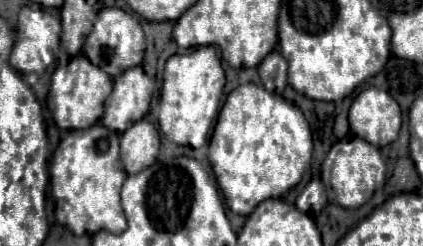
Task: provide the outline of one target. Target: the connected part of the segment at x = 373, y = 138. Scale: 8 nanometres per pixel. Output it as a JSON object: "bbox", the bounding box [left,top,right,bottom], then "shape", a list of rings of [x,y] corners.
{"bbox":[349,88,401,148],"shape":[[[369,88],[353,100],[349,108],[349,124],[359,138],[383,148],[397,140],[401,110],[387,92]]]}

